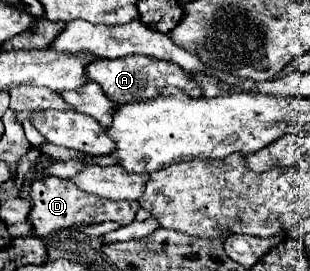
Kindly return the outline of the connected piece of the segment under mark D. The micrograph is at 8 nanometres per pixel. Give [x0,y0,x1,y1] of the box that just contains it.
[29,176,139,238]

